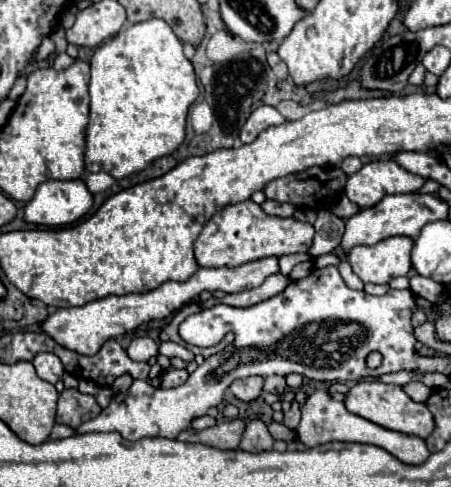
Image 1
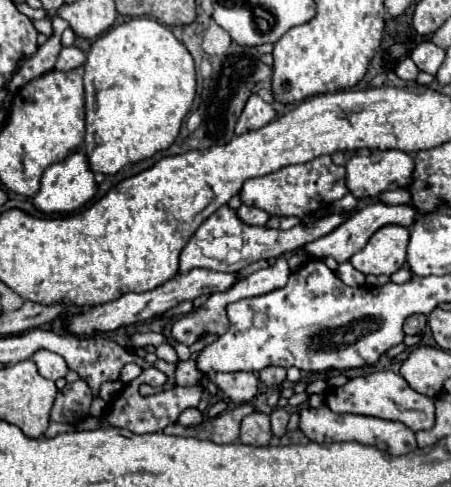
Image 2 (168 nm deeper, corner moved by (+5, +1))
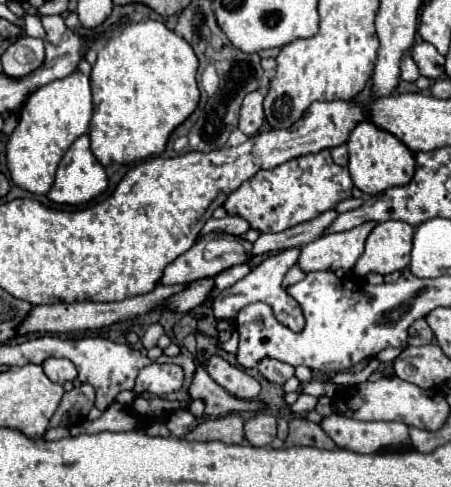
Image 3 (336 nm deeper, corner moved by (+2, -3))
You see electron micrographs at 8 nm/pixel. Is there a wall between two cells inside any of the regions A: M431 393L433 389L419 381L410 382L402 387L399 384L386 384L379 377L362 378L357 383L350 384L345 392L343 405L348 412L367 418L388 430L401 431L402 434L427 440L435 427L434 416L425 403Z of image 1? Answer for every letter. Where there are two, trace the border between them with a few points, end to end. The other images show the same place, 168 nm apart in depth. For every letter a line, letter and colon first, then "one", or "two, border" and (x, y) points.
A: two, border (403, 387), (412, 398), (424, 403)

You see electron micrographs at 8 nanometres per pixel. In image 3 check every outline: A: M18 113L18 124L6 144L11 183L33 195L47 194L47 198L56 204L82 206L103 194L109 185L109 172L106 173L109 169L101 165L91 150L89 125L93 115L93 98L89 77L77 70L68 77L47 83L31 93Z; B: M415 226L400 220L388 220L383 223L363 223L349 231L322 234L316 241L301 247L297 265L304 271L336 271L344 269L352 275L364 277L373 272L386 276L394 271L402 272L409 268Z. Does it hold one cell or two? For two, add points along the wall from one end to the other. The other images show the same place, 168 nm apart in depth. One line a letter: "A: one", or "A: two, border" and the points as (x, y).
A: two, border (88, 132), (84, 132), (63, 153), (57, 164), (53, 183), (47, 193)
B: two, border (376, 223), (369, 231), (365, 239), (364, 249), (351, 272)

